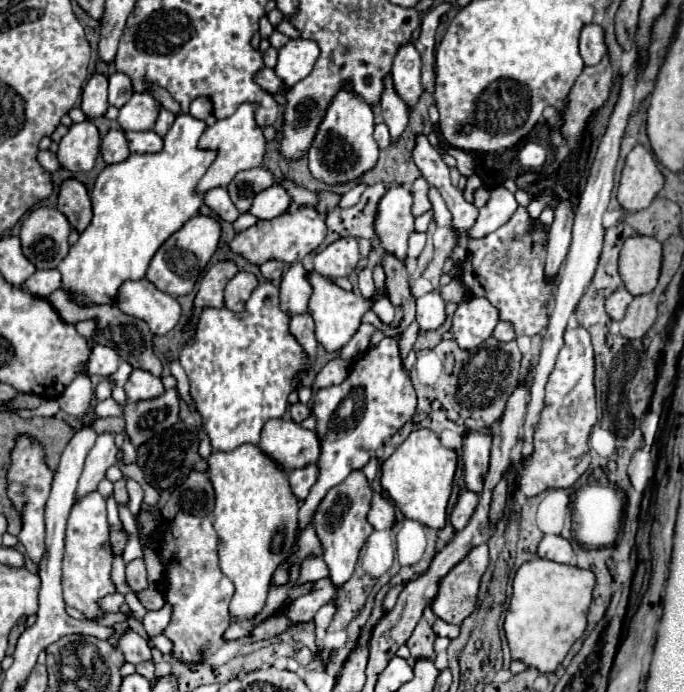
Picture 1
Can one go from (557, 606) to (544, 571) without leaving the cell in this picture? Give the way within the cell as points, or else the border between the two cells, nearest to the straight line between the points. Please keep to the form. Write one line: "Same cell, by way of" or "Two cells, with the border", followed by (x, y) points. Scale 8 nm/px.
Same cell, by way of (552, 590)

